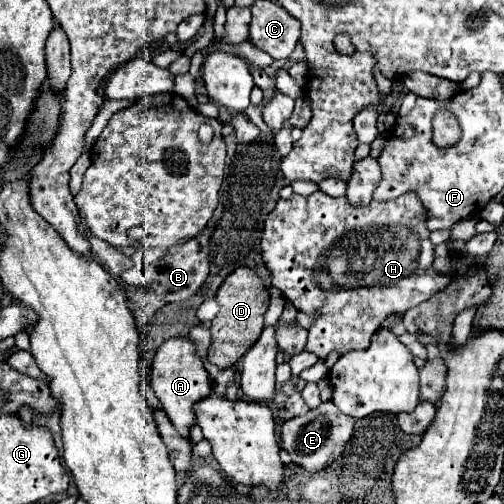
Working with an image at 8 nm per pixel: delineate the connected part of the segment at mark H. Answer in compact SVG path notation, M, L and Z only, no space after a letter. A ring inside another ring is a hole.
M322 191L308 197L294 193L290 199L276 203L264 223L262 259L272 271L274 287L312 319L306 351L316 353L320 359L326 359L332 351L340 355L352 349L362 351L388 315L404 313L440 291L440 273L432 267L432 243L428 237L416 241L416 231L426 231L426 207L418 201L416 193L404 193L384 203L372 201L364 207L354 207L346 197L334 199Z

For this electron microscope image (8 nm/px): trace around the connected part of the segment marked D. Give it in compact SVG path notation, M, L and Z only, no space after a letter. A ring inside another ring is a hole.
M238 267L232 271L224 283L220 285L216 299L220 303L220 313L212 319L210 333L212 333L212 345L208 349L208 361L218 365L220 369L226 369L234 365L252 345L258 341L262 329L264 329L264 313L268 309L268 291L264 287L264 281L256 275L250 267Z

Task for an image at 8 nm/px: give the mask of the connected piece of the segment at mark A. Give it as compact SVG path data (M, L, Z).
M182 337L168 339L166 343L160 345L152 363L150 385L156 397L160 399L162 409L170 417L170 423L174 425L174 429L178 429L182 437L190 439L190 427L194 425L194 403L198 403L198 399L202 401L212 393L212 381L188 339L182 339Z

